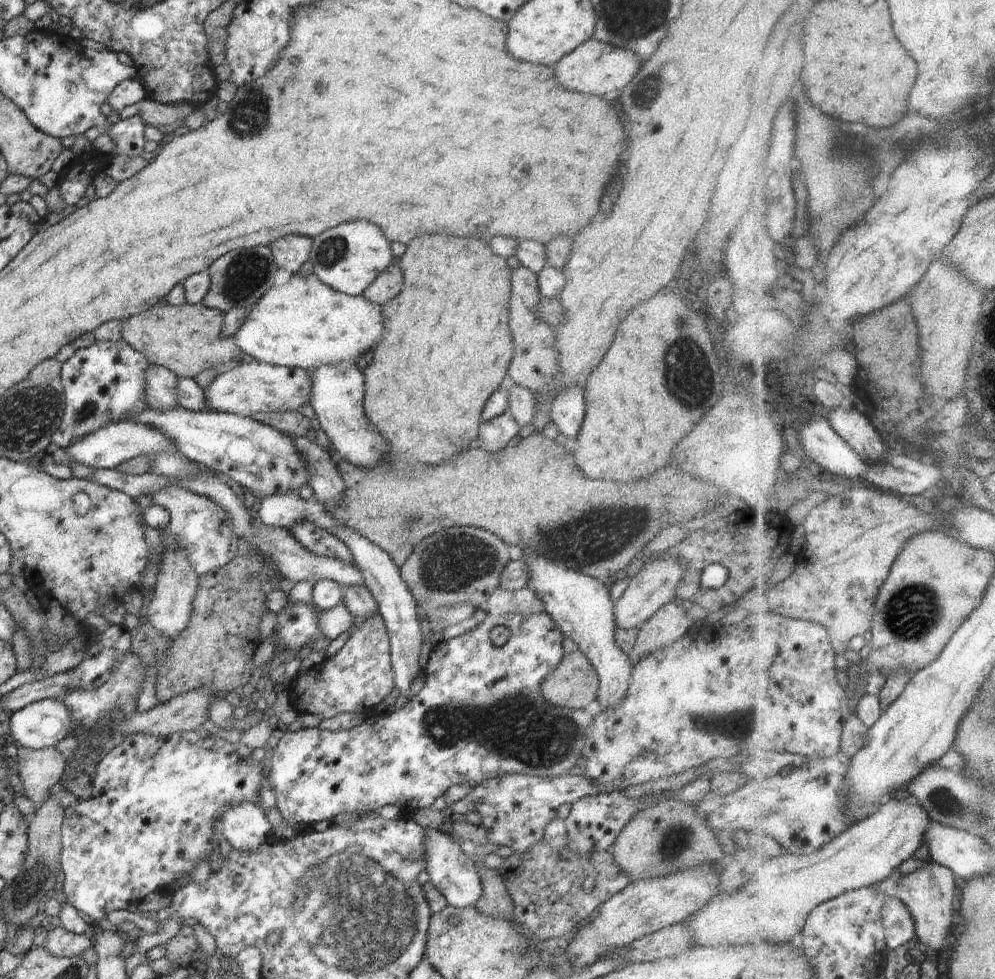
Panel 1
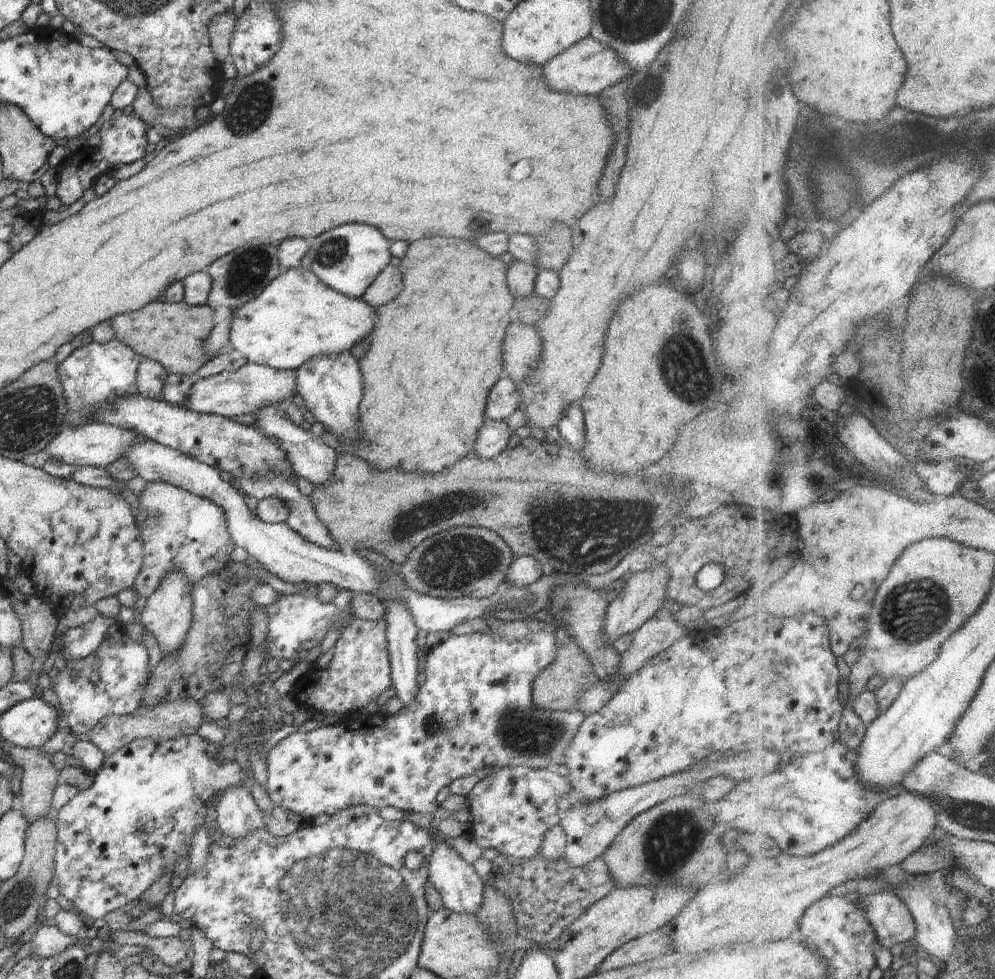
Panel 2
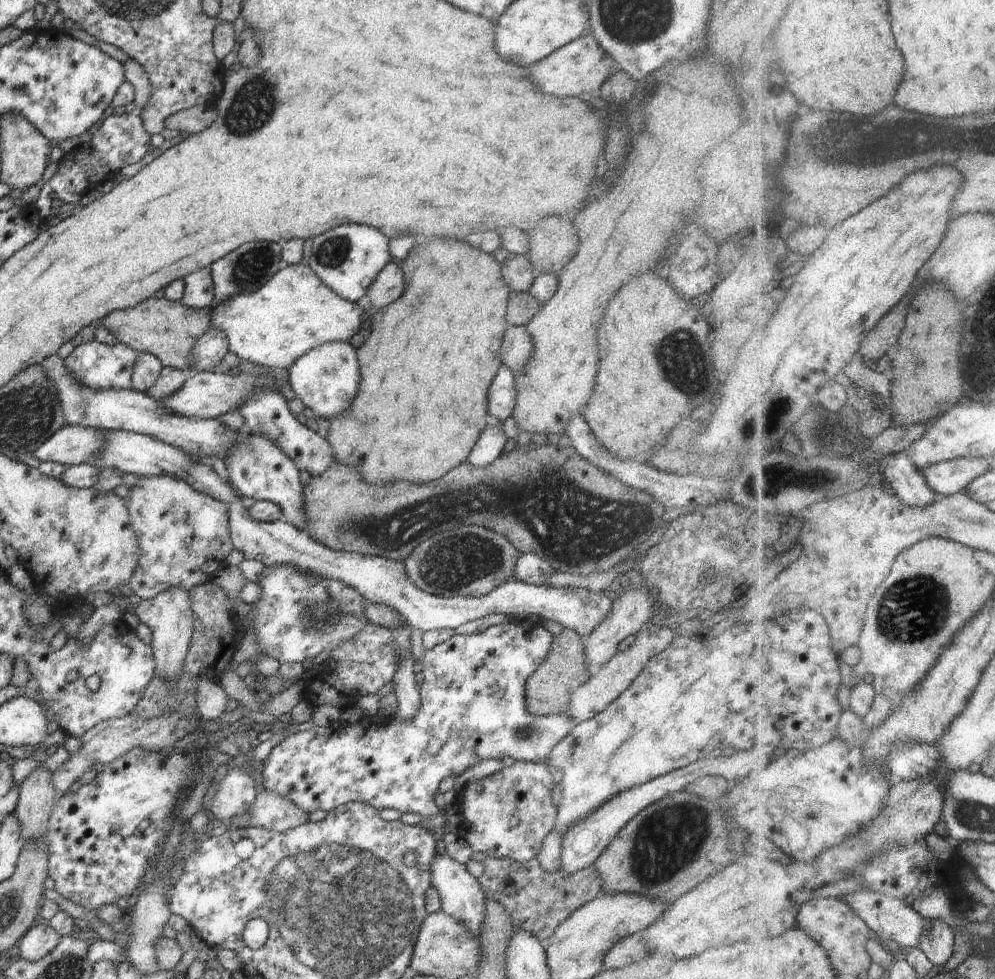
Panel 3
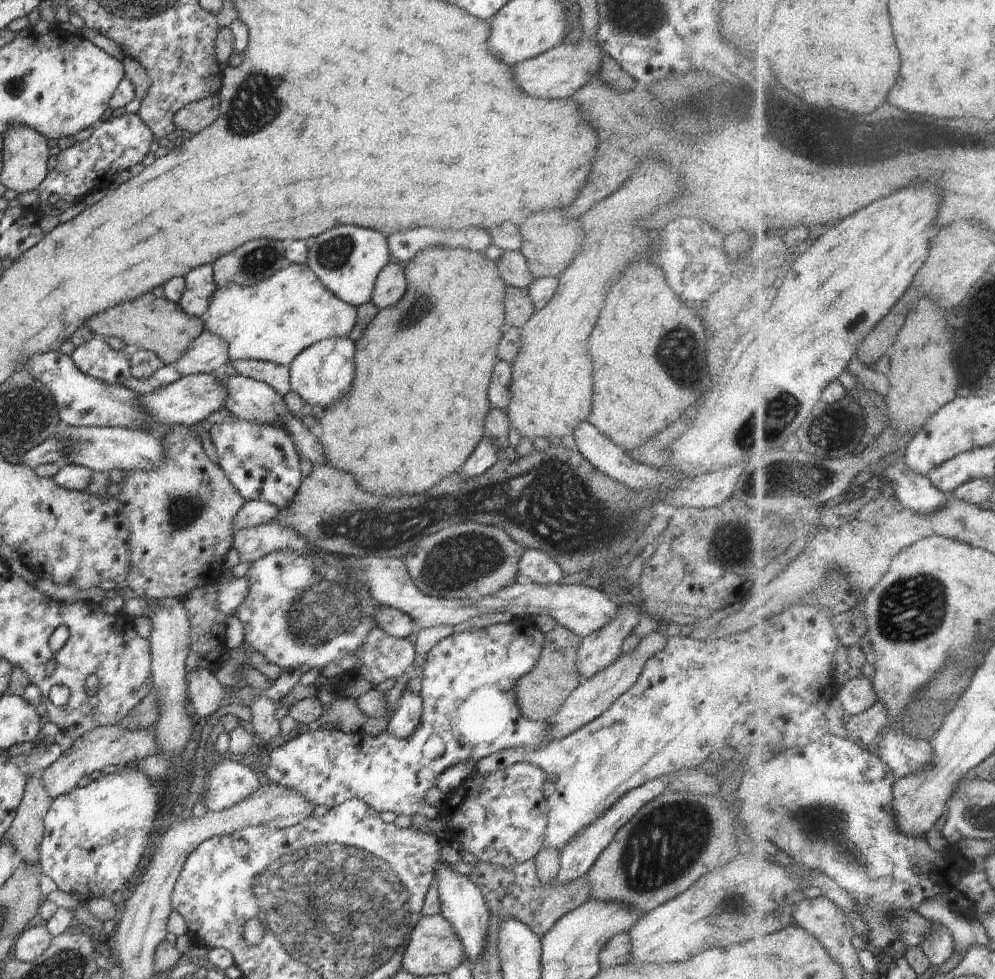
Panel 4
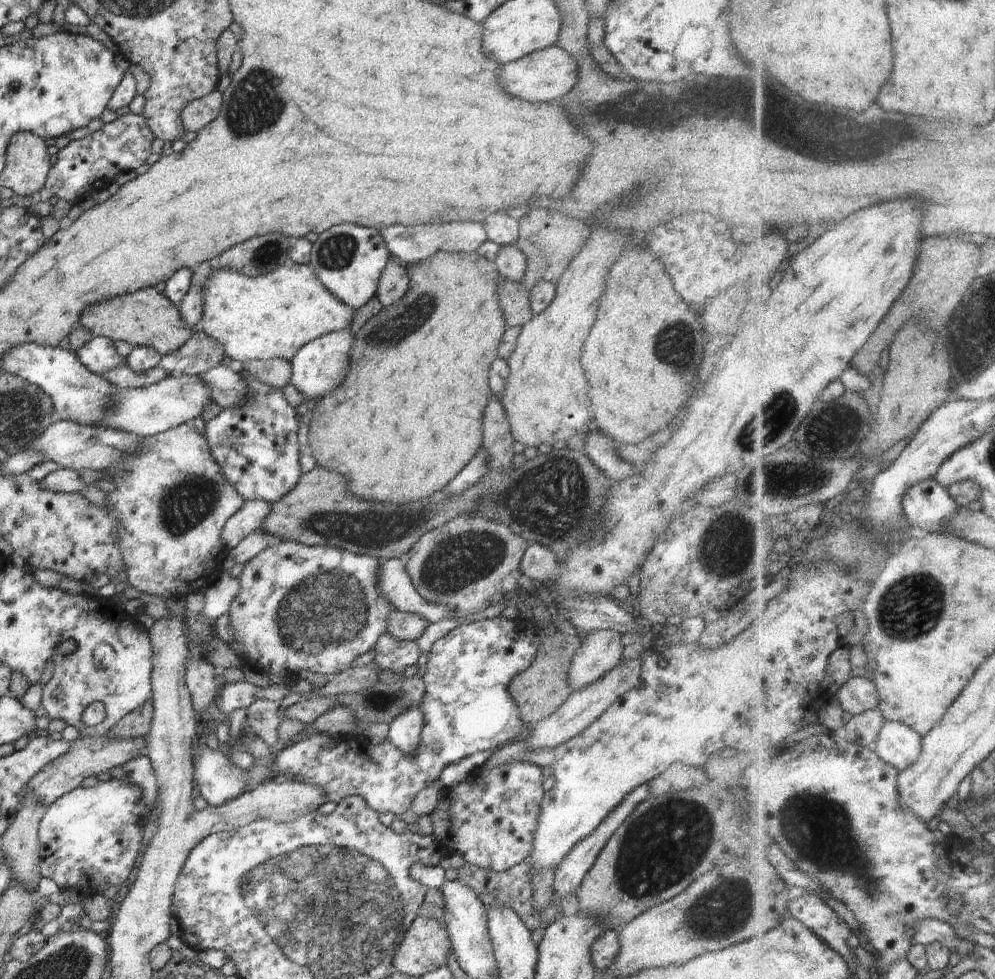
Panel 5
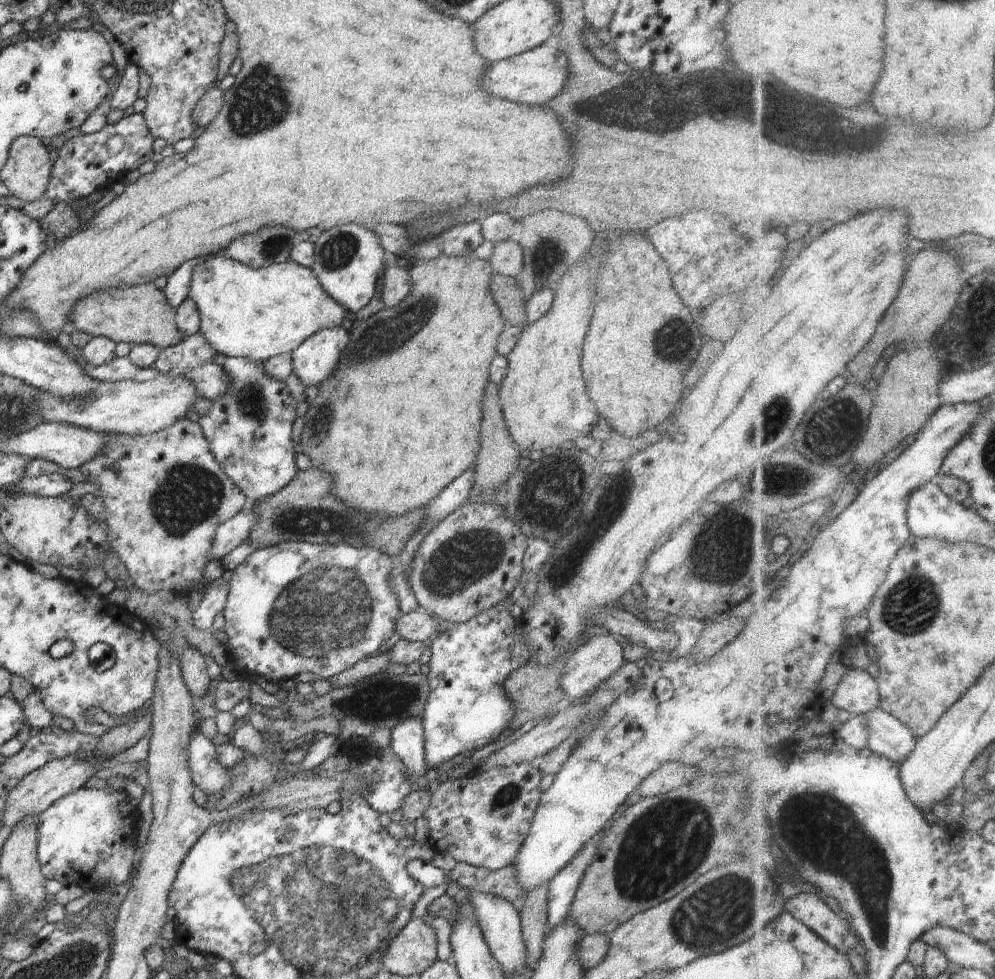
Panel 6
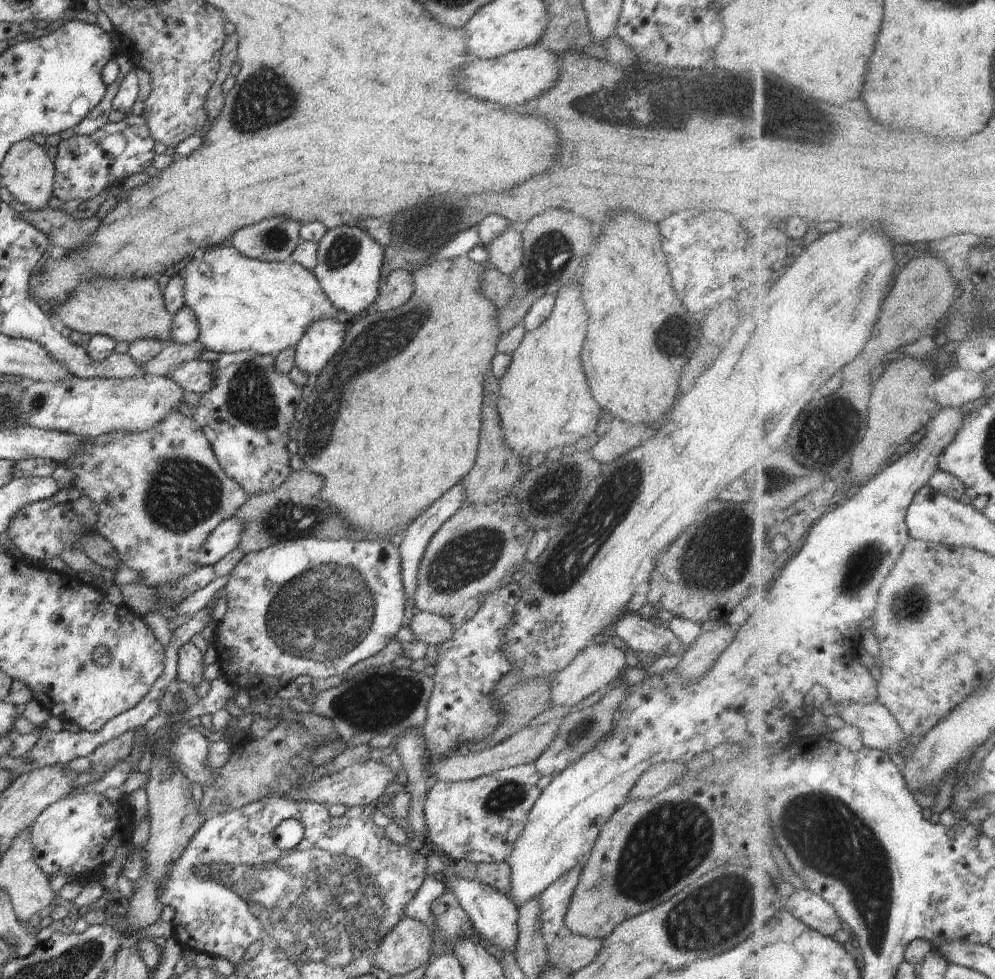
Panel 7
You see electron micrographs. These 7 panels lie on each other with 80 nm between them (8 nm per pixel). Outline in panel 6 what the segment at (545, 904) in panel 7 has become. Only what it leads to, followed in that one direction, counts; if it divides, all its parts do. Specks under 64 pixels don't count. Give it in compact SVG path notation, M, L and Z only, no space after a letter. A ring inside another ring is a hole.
M602 833L596 834L592 840L588 840L580 848L580 852L549 882L548 910L546 910L546 914L548 914L550 929L562 924L568 918L576 890L578 890L586 868L590 866L592 858L596 854L600 838L602 838Z

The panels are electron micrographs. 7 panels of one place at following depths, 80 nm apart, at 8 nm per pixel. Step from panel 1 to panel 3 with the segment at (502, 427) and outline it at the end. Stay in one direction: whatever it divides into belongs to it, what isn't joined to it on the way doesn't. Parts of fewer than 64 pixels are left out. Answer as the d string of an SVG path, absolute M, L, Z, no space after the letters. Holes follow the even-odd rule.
M490 420L466 462L472 464L474 468L490 466L502 456L506 442L507 438L501 430L500 424Z

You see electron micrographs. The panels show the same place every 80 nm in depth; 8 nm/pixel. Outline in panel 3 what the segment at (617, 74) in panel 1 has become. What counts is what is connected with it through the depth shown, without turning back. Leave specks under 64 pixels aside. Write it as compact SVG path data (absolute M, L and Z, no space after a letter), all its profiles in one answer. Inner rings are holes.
M583 34L581 38L562 46L540 62L531 65L530 80L544 92L556 98L564 96L595 96L600 86L618 70L612 58L600 48L599 43L590 35Z

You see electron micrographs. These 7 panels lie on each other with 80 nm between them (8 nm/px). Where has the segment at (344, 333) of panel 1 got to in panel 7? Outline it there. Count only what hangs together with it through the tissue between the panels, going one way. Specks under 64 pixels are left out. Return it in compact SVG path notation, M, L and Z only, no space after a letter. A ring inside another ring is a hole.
M214 246L204 254L195 255L178 272L184 280L184 302L196 316L198 341L206 351L240 353L251 351L260 356L276 356L282 350L295 348L304 336L304 330L320 318L336 318L338 309L326 298L318 280L310 270L296 262L260 262L240 254L234 246Z

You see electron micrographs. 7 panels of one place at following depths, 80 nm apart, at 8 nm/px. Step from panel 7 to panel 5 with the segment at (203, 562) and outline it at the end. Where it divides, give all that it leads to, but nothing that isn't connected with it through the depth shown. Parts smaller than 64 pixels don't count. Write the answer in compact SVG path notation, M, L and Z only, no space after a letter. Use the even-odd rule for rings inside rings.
M264 500L246 501L222 530L222 542L226 552L236 548L244 538L259 530L269 511L270 504Z

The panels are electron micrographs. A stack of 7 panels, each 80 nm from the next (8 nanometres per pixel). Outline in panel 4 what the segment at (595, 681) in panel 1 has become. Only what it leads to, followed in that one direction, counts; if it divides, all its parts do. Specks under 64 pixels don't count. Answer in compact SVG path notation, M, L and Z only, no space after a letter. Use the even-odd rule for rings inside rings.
M556 625L553 630L545 633L545 643L539 661L527 675L518 680L515 686L517 700L524 717L532 721L550 720L556 716L570 693L584 682L577 667L577 652L582 641L581 636L562 625Z

